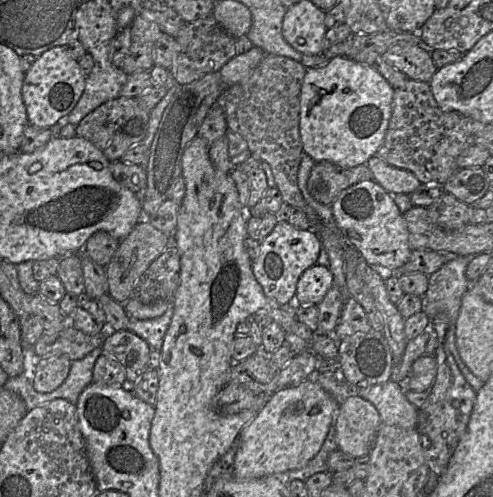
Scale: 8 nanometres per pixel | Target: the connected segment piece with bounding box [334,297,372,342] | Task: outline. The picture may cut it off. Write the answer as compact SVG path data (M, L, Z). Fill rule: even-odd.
M353 297L344 301L338 323L334 329L334 336L343 341L357 332L370 332L372 327L364 308Z

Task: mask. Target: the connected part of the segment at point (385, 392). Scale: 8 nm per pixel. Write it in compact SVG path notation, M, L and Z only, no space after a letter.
M389 380L358 391L358 396L371 402L384 424L405 429L417 428L418 410L406 398L404 383Z

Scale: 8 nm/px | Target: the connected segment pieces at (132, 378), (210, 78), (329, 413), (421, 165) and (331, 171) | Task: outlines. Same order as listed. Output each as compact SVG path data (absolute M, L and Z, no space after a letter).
M129 330L117 331L106 338L102 348L104 355L116 359L123 366L127 384L135 384L147 371L151 348L135 333Z
M218 72L206 74L189 84L177 86L170 103L162 114L161 121L151 143L146 164L147 185L142 202L142 217L155 213L169 199L177 178L182 176L181 160L184 150L197 136L209 110L218 102L225 87Z
M304 380L297 387L273 393L258 414L241 430L233 464L233 476L241 480L263 478L301 469L319 452L335 421L340 404L317 382Z
M409 79L404 86L394 89L387 132L375 156L394 167L412 172L421 183L439 183L444 186L448 178L459 170L457 158L468 147L465 116L459 112L441 110L433 96L429 82Z
M316 162L310 172L307 189L317 202L332 206L343 190L364 180L373 180L367 164L343 168L330 162Z

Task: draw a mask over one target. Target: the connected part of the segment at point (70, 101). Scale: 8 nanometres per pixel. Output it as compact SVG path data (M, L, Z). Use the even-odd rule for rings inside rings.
M55 46L36 57L24 75L21 90L29 124L51 128L60 123L78 103L85 88L85 78L77 60L64 46Z

